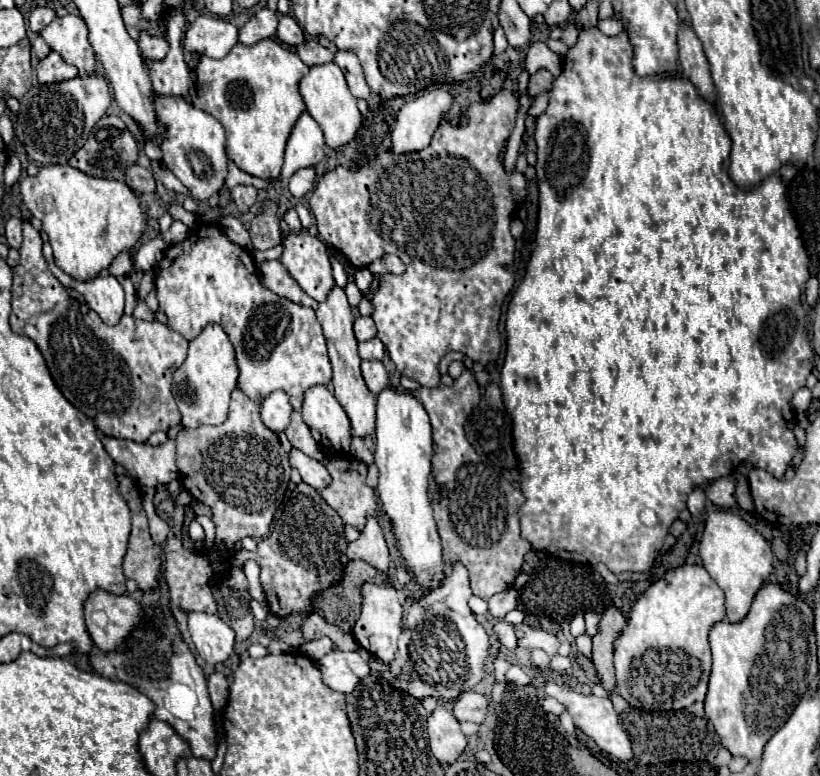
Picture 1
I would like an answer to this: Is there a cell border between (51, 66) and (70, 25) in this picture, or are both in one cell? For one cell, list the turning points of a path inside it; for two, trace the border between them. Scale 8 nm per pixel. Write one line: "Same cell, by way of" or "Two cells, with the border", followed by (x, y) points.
Two cells, with the border (51, 51), (56, 51), (56, 53), (60, 53), (60, 55), (64, 58), (64, 61), (67, 61), (68, 63), (75, 65), (78, 68), (79, 76)

